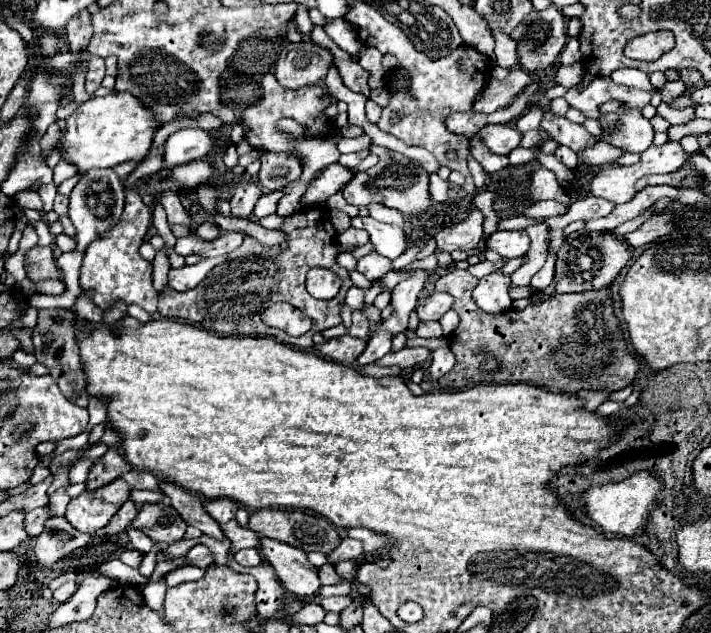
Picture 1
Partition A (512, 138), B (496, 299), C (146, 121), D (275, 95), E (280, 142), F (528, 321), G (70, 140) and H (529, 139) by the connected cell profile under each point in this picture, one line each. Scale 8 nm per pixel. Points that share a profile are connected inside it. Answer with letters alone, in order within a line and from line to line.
A
B
C G
D E
F
H

